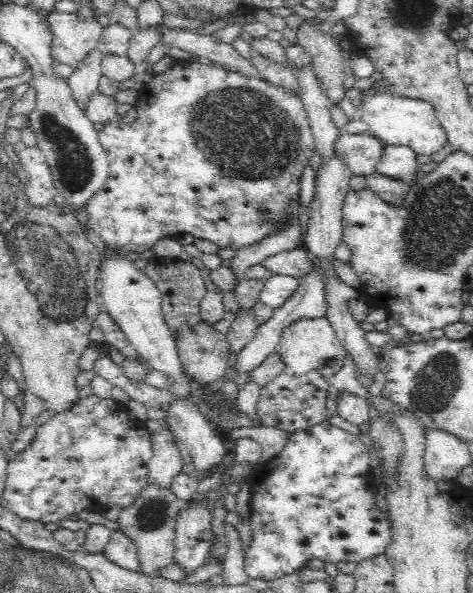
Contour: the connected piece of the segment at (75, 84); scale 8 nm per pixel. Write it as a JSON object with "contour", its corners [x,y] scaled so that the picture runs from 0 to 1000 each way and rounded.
{"contour":[[[201,84],[192,93],[184,93],[171,113],[140,133],[152,155],[150,162],[180,192],[190,164],[209,157],[209,137],[216,130],[211,108],[218,96],[209,86]]]}

